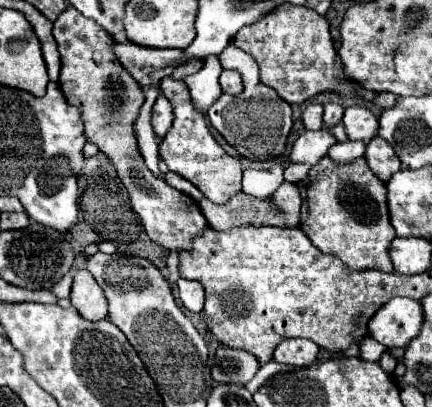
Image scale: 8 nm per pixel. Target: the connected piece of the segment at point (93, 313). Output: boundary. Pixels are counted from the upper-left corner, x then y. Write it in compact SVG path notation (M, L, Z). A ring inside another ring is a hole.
M78 269L74 275L72 283L72 293L70 293L72 305L90 321L100 321L106 317L108 307L106 307L106 297L100 289L100 285L94 281L90 271Z

